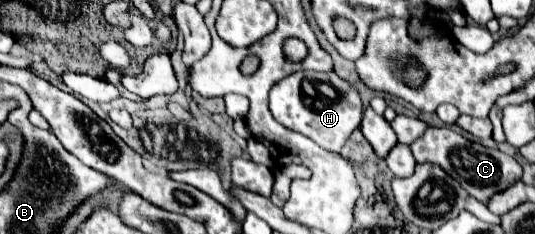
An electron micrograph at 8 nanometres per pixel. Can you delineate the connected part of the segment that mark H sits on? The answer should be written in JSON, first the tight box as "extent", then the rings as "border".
{"extent":[269,71,363,151],"border":[[[297,71],[285,77],[271,89],[269,109],[279,123],[311,137],[331,151],[341,151],[345,141],[359,127],[363,115],[359,91],[349,81],[341,79],[335,71]]]}

